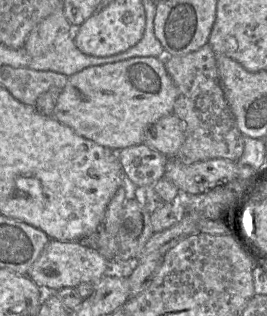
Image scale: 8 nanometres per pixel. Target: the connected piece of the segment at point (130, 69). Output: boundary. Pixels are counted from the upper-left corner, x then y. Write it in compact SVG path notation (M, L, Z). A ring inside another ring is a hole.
M134 57L91 66L68 77L52 117L78 135L113 151L143 143L143 134L161 117L173 113L177 89L163 58Z

